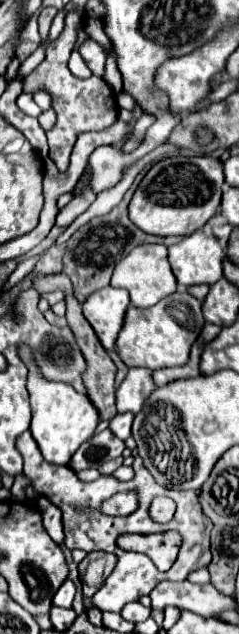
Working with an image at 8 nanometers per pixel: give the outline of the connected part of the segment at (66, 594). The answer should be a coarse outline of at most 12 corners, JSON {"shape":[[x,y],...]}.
{"shape":[[70,579],[54,595],[54,605],[70,609],[76,585]]}

